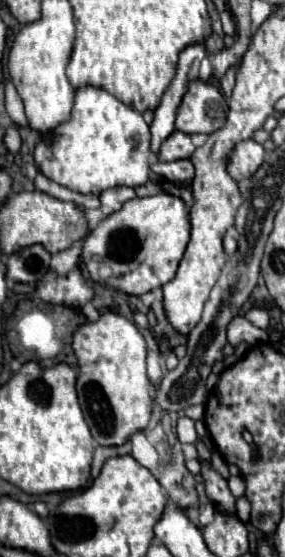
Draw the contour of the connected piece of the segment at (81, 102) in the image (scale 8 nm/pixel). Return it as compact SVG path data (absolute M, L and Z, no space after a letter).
M83 86L75 90L75 104L71 110L69 120L59 124L51 134L45 134L35 150L33 150L33 160L35 168L45 174L49 180L81 194L93 194L99 196L103 190L113 188L113 186L141 186L149 180L149 160L151 160L151 148L149 148L149 124L143 120L143 116L123 104L119 98L109 94L103 88L95 86Z

